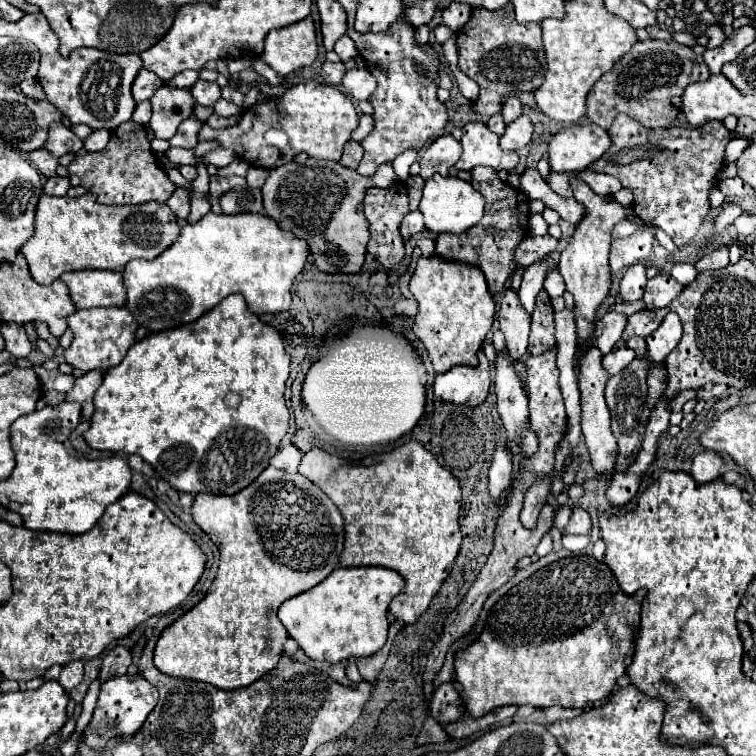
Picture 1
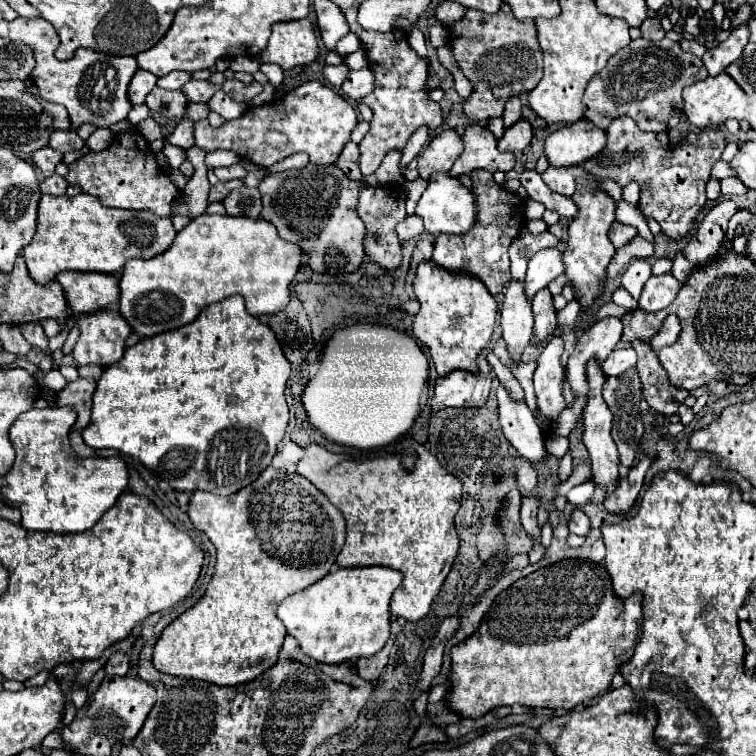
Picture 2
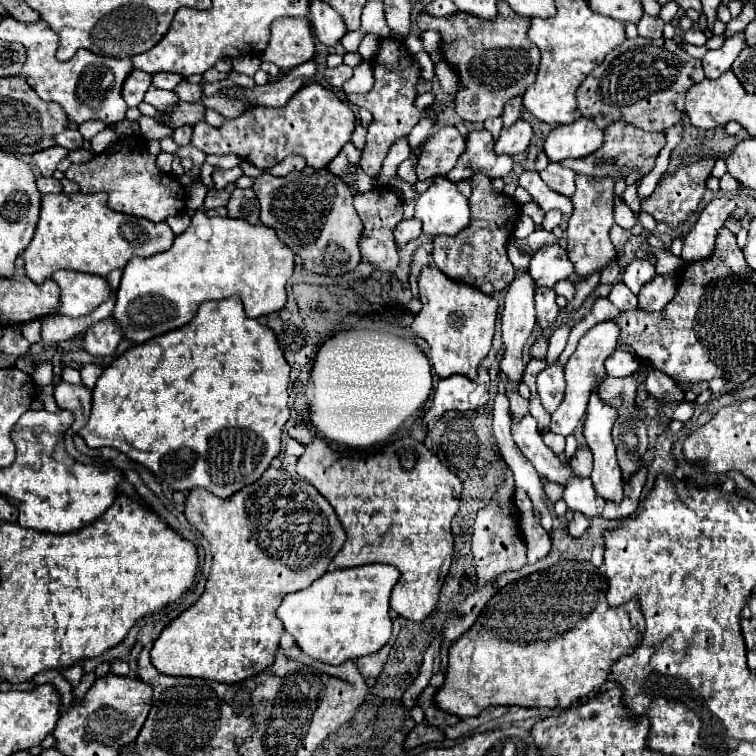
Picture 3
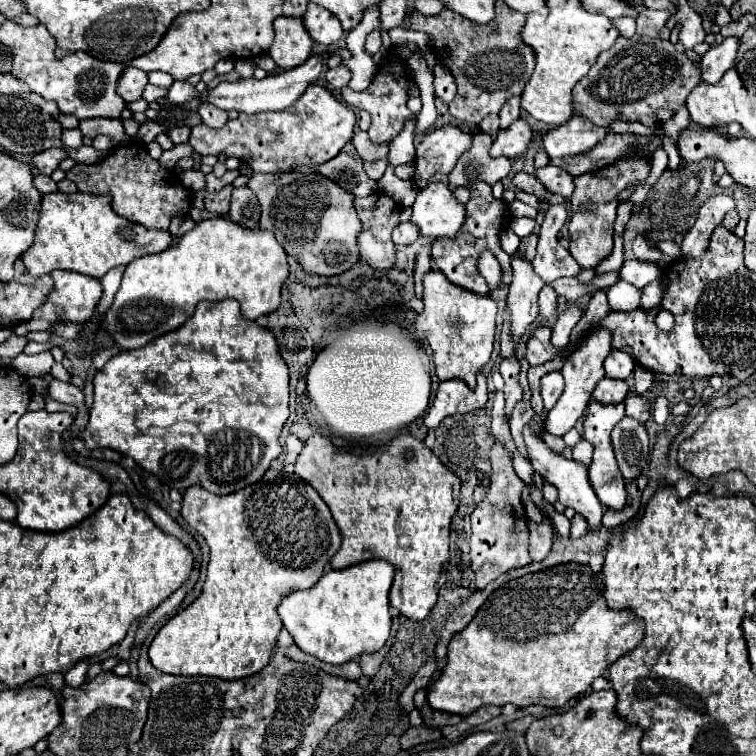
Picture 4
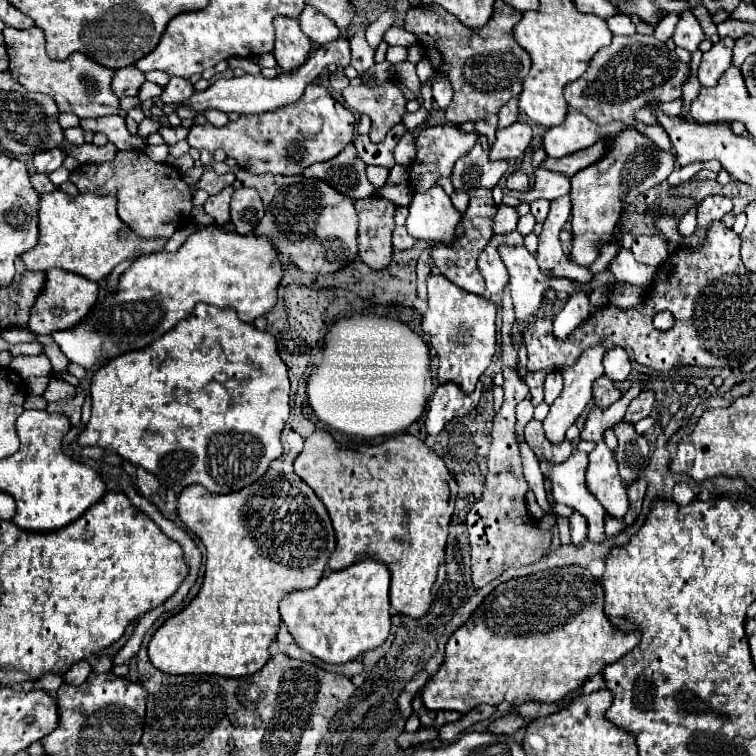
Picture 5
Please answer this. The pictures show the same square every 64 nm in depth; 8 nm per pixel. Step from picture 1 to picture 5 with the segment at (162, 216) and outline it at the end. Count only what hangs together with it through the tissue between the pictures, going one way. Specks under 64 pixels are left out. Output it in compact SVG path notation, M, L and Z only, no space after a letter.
M54 190L40 196L40 238L32 250L22 254L22 262L28 270L46 272L50 268L62 268L100 282L122 260L158 250L162 250L162 242L142 240L118 218L116 200L112 200L112 196L78 194L72 198Z

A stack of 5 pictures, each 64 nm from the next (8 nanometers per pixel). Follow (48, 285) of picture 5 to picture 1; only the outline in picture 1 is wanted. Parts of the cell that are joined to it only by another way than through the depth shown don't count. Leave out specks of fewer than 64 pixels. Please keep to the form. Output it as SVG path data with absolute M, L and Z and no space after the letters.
M80 270L66 272L60 280L68 286L70 298L78 310L98 306L124 306L126 290L120 272Z

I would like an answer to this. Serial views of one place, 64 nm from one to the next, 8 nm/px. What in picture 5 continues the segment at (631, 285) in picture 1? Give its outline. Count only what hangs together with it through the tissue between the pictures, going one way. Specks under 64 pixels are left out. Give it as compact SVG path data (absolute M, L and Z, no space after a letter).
M622 248L614 260L610 262L610 268L608 268L614 278L618 282L626 282L626 284L634 284L634 286L646 286L654 280L656 276L656 268L654 266L644 266L640 262L634 260L634 254L626 248Z

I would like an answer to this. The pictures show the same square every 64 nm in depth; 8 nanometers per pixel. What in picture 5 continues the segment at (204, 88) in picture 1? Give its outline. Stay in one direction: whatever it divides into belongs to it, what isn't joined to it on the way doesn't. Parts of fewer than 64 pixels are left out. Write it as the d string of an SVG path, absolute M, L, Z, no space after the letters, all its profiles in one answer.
M170 78L170 82L164 86L164 92L162 92L162 102L164 104L180 104L184 102L188 96L194 94L194 84L186 78Z

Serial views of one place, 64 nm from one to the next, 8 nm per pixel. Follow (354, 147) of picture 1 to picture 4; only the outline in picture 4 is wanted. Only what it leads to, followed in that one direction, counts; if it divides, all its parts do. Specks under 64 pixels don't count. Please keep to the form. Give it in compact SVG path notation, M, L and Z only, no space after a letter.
M346 144L336 158L320 166L318 164L304 166L302 172L320 172L322 176L328 176L332 182L344 186L344 190L350 192L354 198L370 196L372 192L378 190L378 184L366 176L364 164L358 156L354 156L354 152L356 148L352 144Z

